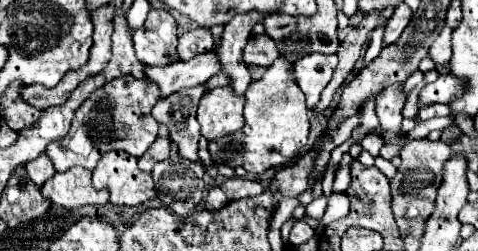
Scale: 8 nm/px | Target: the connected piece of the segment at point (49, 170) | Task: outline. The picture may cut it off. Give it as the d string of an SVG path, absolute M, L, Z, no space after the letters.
M41 153L41 157L37 157L35 161L27 163L27 173L37 185L41 185L45 179L55 175L55 169L53 169L53 163L49 161L47 153Z

